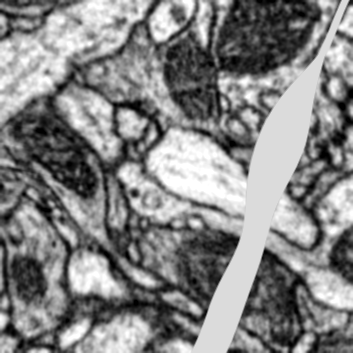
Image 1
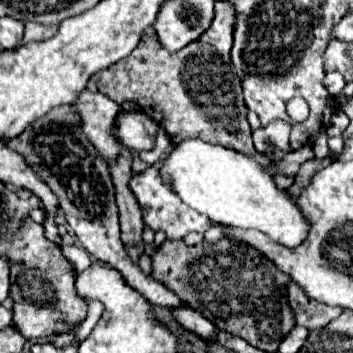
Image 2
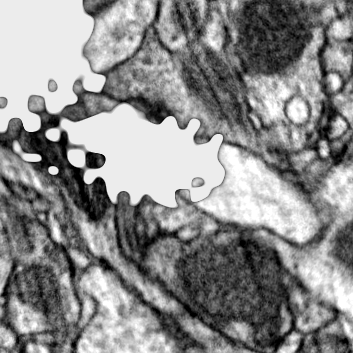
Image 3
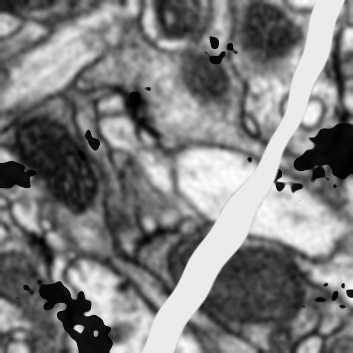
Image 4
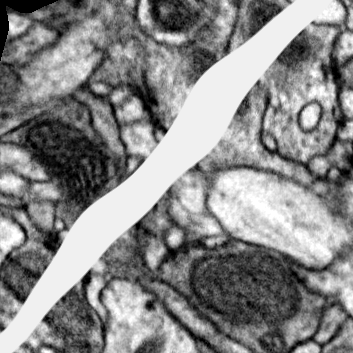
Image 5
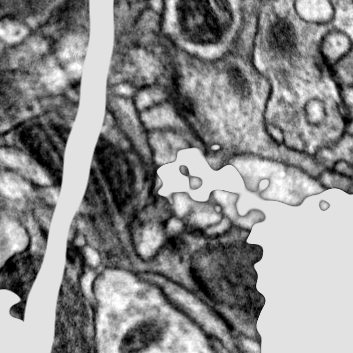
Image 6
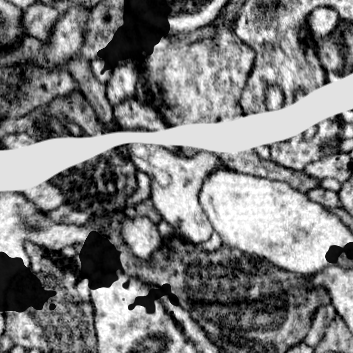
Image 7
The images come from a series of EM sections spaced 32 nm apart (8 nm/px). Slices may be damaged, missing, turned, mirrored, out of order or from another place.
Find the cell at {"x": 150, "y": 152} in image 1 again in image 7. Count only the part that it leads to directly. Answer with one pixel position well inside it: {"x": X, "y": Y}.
{"x": 264, "y": 215}

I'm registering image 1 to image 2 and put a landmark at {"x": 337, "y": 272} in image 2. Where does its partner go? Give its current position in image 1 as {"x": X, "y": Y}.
{"x": 348, "y": 277}

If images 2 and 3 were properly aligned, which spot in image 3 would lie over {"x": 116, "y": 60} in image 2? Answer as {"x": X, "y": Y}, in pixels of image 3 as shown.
{"x": 121, "y": 61}

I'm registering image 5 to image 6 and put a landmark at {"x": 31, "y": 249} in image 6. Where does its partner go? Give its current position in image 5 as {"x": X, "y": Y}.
{"x": 29, "y": 244}

